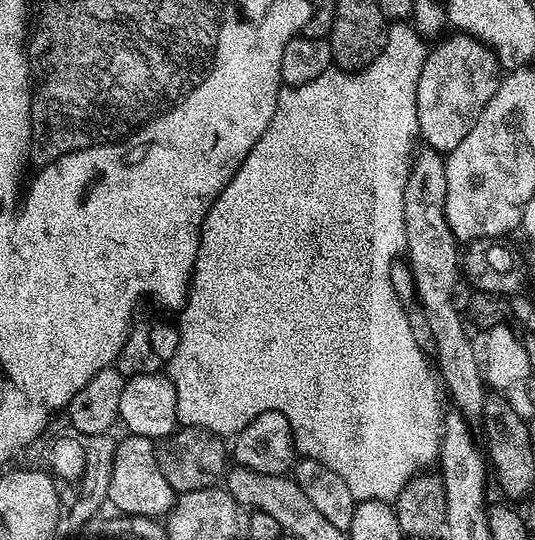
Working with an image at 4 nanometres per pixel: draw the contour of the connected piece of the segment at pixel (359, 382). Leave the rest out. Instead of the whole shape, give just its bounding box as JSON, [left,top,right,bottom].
[168,24,444,502]

